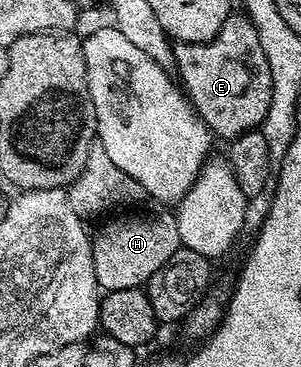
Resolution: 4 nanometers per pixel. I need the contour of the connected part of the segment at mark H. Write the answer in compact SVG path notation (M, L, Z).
M163 210L160 216L131 216L128 220L115 220L99 233L94 233L91 242L93 270L104 293L113 290L143 288L177 254L181 246L181 233L177 231L175 212Z

